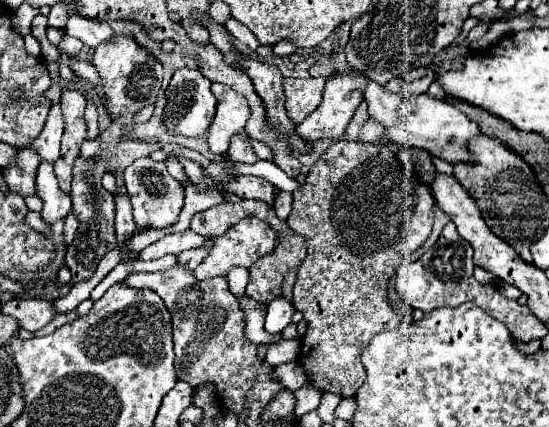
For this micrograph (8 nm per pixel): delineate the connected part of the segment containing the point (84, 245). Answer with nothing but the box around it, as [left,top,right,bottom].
[66,158,116,282]

